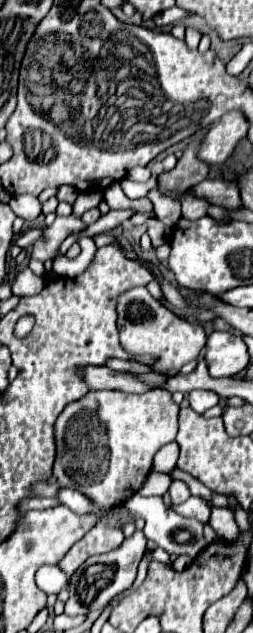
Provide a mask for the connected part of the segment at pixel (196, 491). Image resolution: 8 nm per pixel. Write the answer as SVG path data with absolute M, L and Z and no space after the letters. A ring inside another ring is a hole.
M174 468L174 480L176 478L182 478L186 484L188 484L188 488L190 488L190 492L194 494L194 496L202 496L204 500L212 500L212 492L210 492L210 488L206 488L200 480L196 480L196 478L192 478L190 474L186 474L186 472L182 472L182 470L178 470L178 468Z

